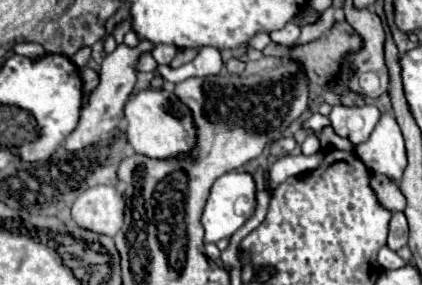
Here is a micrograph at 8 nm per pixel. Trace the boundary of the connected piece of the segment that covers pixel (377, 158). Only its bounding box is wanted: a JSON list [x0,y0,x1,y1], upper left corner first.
[354,114,406,182]

